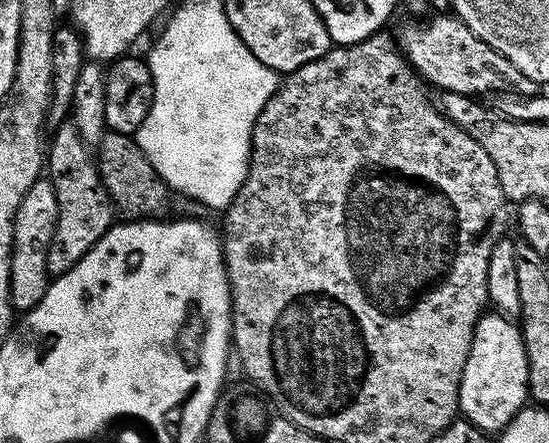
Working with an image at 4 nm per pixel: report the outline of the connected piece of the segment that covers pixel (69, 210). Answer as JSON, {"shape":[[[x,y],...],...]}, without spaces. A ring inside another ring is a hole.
{"shape":[[[63,123],[55,134],[49,137],[49,152],[45,165],[51,174],[49,180],[57,195],[57,223],[51,246],[47,252],[48,274],[68,273],[85,254],[106,235],[113,224],[111,196],[103,185],[103,178],[96,162],[87,154],[88,142],[79,135],[74,124]]]}

